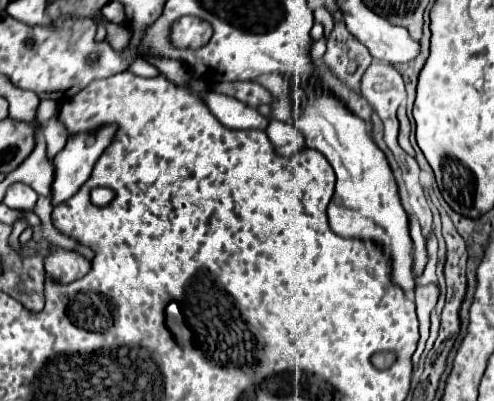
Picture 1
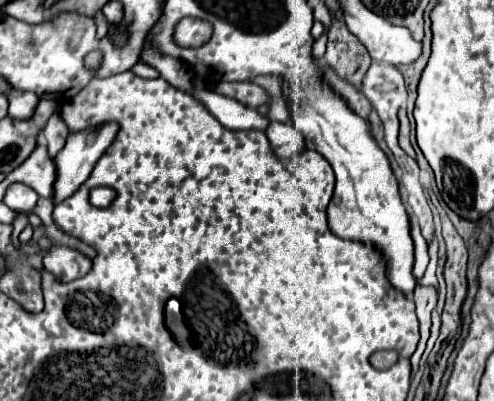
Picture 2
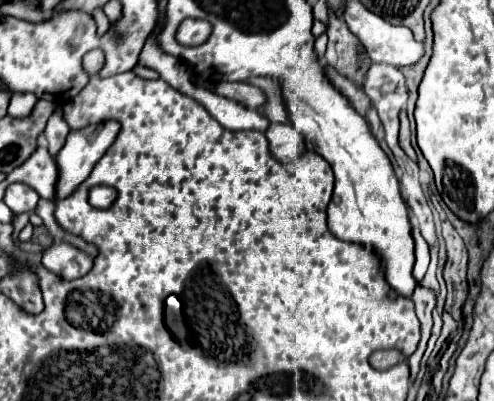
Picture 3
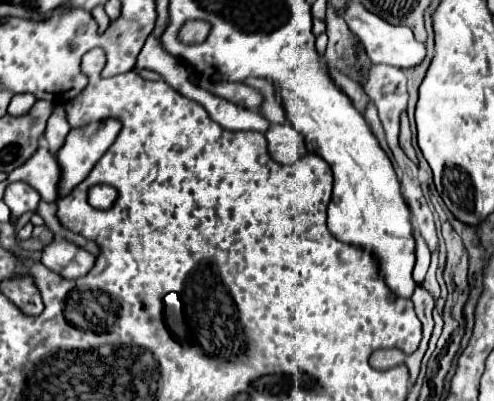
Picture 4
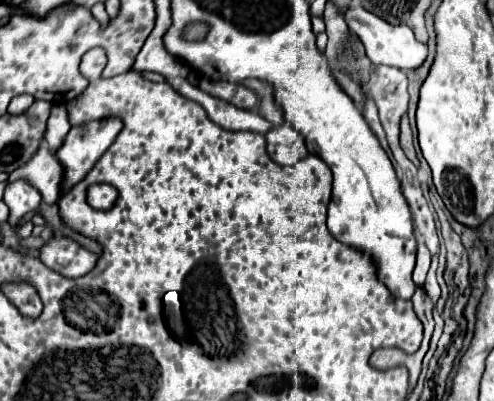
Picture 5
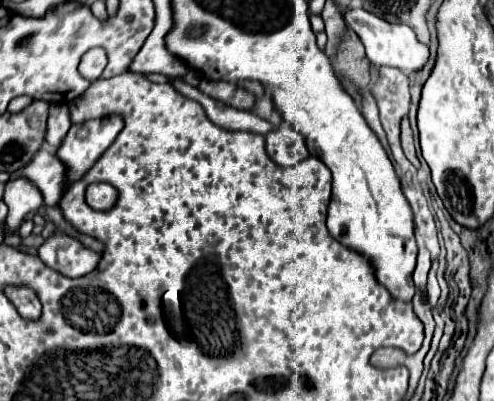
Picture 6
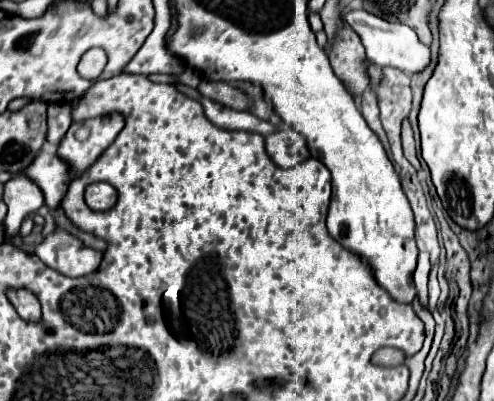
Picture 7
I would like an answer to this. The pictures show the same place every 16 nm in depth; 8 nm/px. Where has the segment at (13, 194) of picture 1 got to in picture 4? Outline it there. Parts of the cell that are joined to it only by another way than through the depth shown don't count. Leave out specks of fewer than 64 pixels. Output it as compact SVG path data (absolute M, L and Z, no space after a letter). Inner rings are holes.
M24 182L8 184L6 194L4 194L4 202L12 210L14 218L18 218L24 212L34 212L38 206L38 200L40 200L40 194Z

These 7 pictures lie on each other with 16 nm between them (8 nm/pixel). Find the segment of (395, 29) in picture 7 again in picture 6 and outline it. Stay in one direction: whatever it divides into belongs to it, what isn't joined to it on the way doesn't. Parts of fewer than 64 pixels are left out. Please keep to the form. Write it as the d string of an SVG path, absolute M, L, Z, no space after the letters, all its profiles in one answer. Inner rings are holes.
M352 8L344 14L344 20L348 24L348 28L352 32L358 34L358 38L362 40L364 48L366 48L366 56L374 66L394 66L408 72L420 70L424 66L424 62L428 60L428 46L416 40L416 34L410 26L404 24L390 24L370 12L366 12L364 8Z

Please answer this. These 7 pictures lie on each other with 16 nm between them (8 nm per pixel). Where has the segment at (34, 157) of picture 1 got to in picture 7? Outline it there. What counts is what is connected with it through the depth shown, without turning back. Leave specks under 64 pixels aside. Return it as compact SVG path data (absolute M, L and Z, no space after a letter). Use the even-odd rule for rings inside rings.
M42 148L32 164L18 174L28 176L44 192L46 206L56 208L64 198L64 180L68 180L68 172L64 172L64 164L60 164L60 158L56 154L50 154Z

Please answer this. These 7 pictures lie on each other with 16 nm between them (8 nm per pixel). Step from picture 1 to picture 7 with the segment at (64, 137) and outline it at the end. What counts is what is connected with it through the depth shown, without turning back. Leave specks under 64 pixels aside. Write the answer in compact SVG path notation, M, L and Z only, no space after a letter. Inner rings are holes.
M50 104L48 106L48 134L46 140L58 146L72 124L70 104Z

